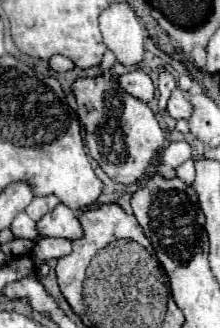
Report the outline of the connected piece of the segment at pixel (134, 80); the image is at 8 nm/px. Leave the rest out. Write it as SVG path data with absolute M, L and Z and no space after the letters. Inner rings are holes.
M142 70L122 74L120 76L120 86L138 100L144 100L144 102L154 100L154 84L152 84L150 76Z

